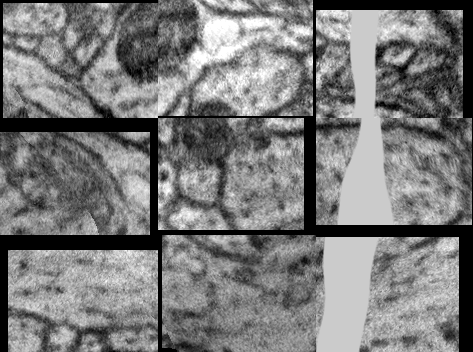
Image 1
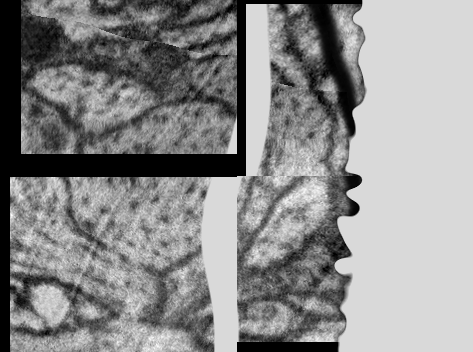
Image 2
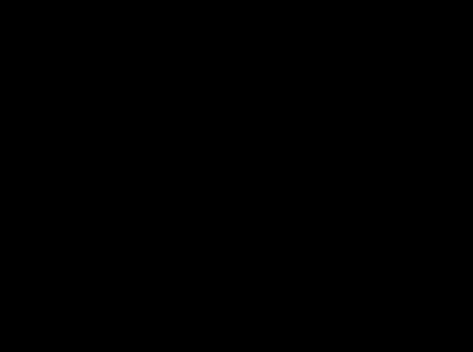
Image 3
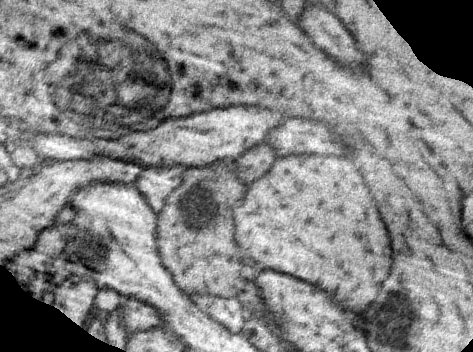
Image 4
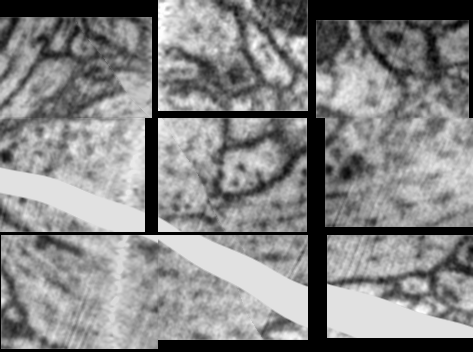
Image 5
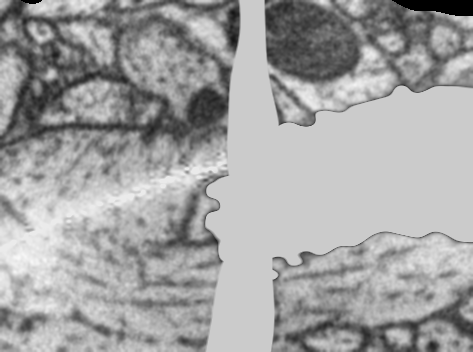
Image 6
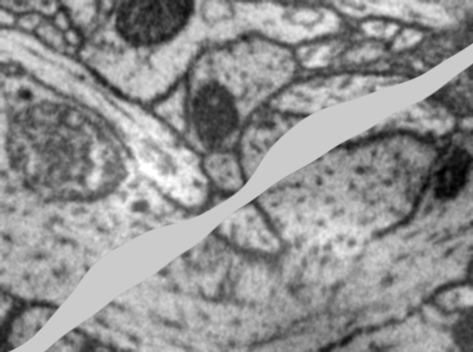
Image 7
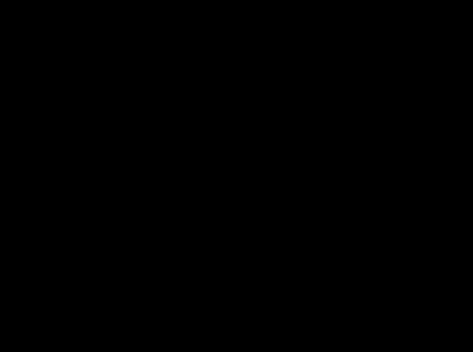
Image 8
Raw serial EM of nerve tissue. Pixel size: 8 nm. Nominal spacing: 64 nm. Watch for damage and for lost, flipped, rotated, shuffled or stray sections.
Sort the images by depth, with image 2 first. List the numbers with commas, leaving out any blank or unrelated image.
2, 4, 7, 1, 6, 5

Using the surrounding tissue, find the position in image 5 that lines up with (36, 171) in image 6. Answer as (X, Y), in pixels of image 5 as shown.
(52, 166)

